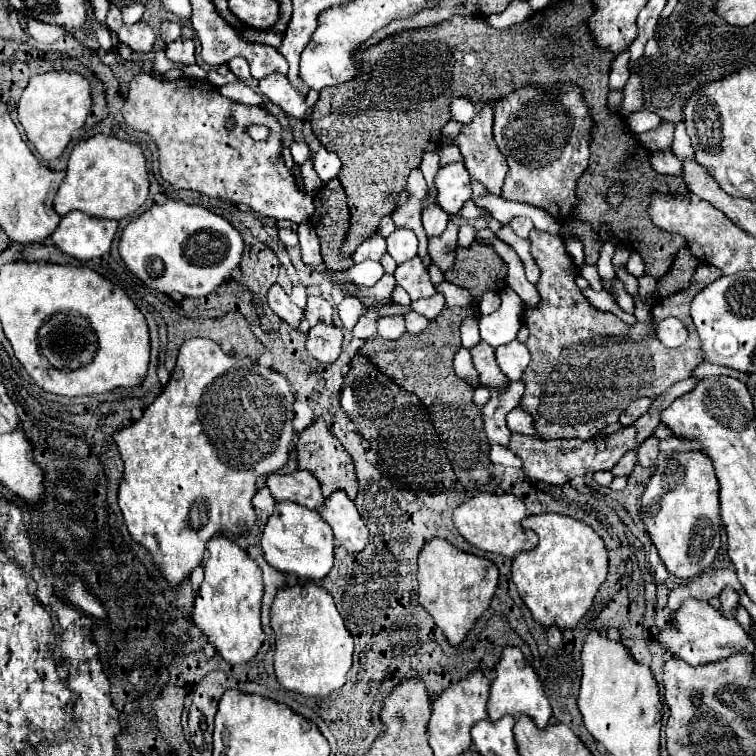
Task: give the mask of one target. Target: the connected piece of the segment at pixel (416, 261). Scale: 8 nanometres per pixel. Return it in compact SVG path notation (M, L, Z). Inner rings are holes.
M412 257L410 261L402 263L396 269L396 283L402 285L402 289L410 295L410 299L430 297L432 291L436 291L420 257Z

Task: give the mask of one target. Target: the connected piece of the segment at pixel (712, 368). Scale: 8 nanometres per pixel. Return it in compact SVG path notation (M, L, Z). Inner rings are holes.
M700 363L698 369L694 369L692 375L696 379L704 379L704 377L710 377L710 375L730 375L730 377L738 377L740 381L744 381L746 385L750 385L744 373L738 373L738 371L732 371L728 367L720 367L720 365L714 365L714 363Z

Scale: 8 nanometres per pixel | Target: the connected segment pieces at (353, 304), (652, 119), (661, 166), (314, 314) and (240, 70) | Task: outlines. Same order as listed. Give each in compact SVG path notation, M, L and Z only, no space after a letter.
M344 297L344 301L338 305L338 313L340 313L340 319L342 319L342 325L350 331L358 319L364 315L364 305L356 299L356 297Z
M644 109L644 111L640 111L640 113L630 113L630 115L626 117L626 123L628 123L628 127L630 127L636 135L640 135L644 129L656 129L656 127L660 127L662 117L658 117L656 113Z
M666 149L666 151L658 151L658 153L652 153L652 155L650 155L650 161L652 161L652 167L654 167L658 173L682 177L682 173L680 173L682 163L674 157L674 153L672 153L670 149Z
M308 297L304 317L308 319L310 327L314 327L316 323L332 325L332 305L324 297Z
M234 57L234 59L230 59L230 61L228 61L228 67L230 67L230 71L232 71L236 77L240 77L242 81L252 79L250 67L248 67L248 63L246 63L244 57Z

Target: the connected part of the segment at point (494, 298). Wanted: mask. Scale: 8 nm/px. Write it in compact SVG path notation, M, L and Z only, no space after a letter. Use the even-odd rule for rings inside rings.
M486 291L478 303L478 311L482 315L488 315L488 313L494 313L496 309L500 307L500 295L494 293L494 291Z

